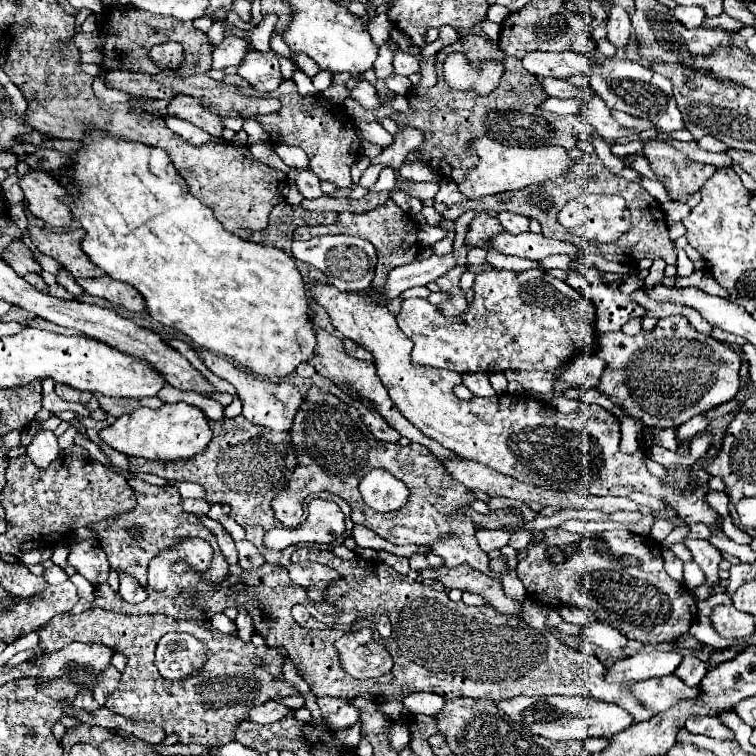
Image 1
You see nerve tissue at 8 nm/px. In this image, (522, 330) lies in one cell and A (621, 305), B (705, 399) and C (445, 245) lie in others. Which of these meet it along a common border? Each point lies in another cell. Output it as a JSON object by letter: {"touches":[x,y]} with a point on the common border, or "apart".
{"A":{"touches":[586,299]},"B":{"touches":[597,347]},"C":"apart"}

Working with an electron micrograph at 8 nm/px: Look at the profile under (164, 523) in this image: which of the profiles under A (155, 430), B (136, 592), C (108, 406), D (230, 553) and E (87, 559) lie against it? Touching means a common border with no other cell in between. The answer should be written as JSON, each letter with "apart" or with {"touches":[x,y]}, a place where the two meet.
{"A":"apart","B":{"touches":[133,578]},"C":"apart","D":{"touches":[214,537]},"E":{"touches":[103,550]}}

